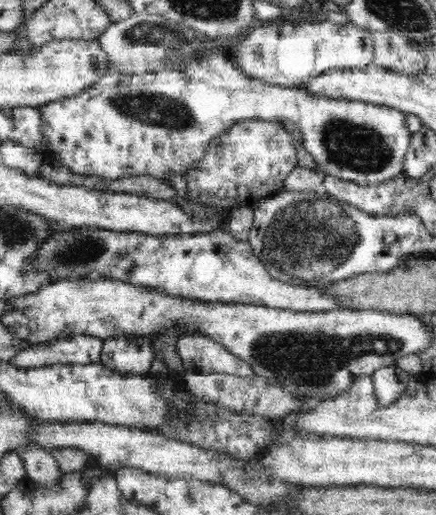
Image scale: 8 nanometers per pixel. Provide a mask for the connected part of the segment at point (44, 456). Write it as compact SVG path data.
M24 446L17 450L18 455L25 461L28 479L44 487L59 484L63 473L56 463L52 453L39 446Z

